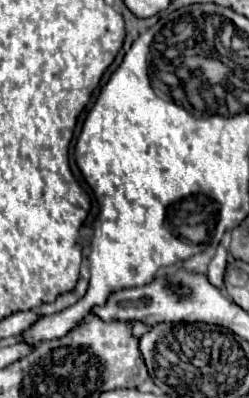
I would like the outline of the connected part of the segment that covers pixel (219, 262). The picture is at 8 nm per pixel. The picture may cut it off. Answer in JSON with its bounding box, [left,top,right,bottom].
[206,244,228,288]

